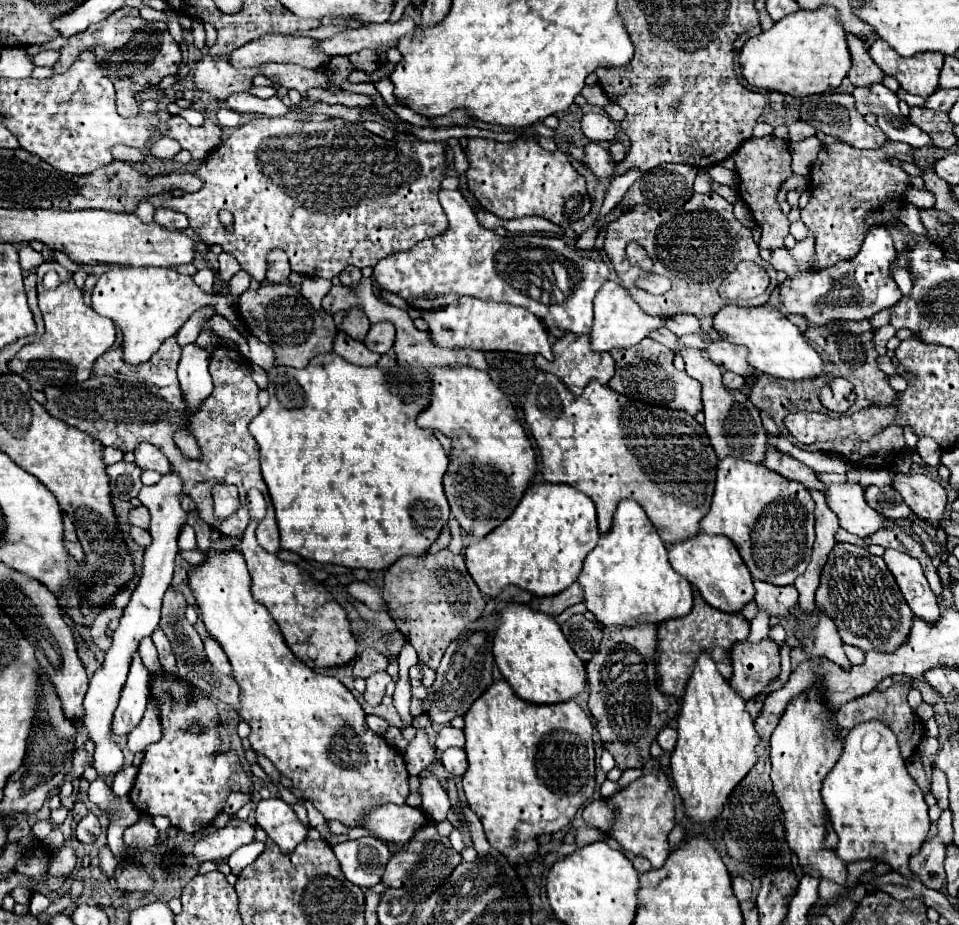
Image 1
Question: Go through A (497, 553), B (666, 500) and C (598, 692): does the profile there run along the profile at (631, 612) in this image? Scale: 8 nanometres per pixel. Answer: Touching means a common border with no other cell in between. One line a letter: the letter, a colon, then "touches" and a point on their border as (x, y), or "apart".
A: touches (585, 557)
B: touches (643, 511)
C: touches (630, 626)

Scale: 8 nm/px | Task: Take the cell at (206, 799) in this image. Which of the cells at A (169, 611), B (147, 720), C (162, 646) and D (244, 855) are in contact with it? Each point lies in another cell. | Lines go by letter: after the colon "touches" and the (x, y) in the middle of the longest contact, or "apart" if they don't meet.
A: touches (206, 696)
B: touches (160, 722)
C: touches (169, 674)
D: apart

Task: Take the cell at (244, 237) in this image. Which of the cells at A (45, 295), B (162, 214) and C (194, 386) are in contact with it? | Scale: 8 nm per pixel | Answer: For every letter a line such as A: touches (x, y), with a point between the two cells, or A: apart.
A: apart
B: touches (179, 211)
C: apart

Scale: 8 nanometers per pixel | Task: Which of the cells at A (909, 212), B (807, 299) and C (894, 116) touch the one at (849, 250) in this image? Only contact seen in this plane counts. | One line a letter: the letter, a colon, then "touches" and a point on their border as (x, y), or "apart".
A: touches (900, 211)
B: touches (869, 229)
C: touches (901, 142)

